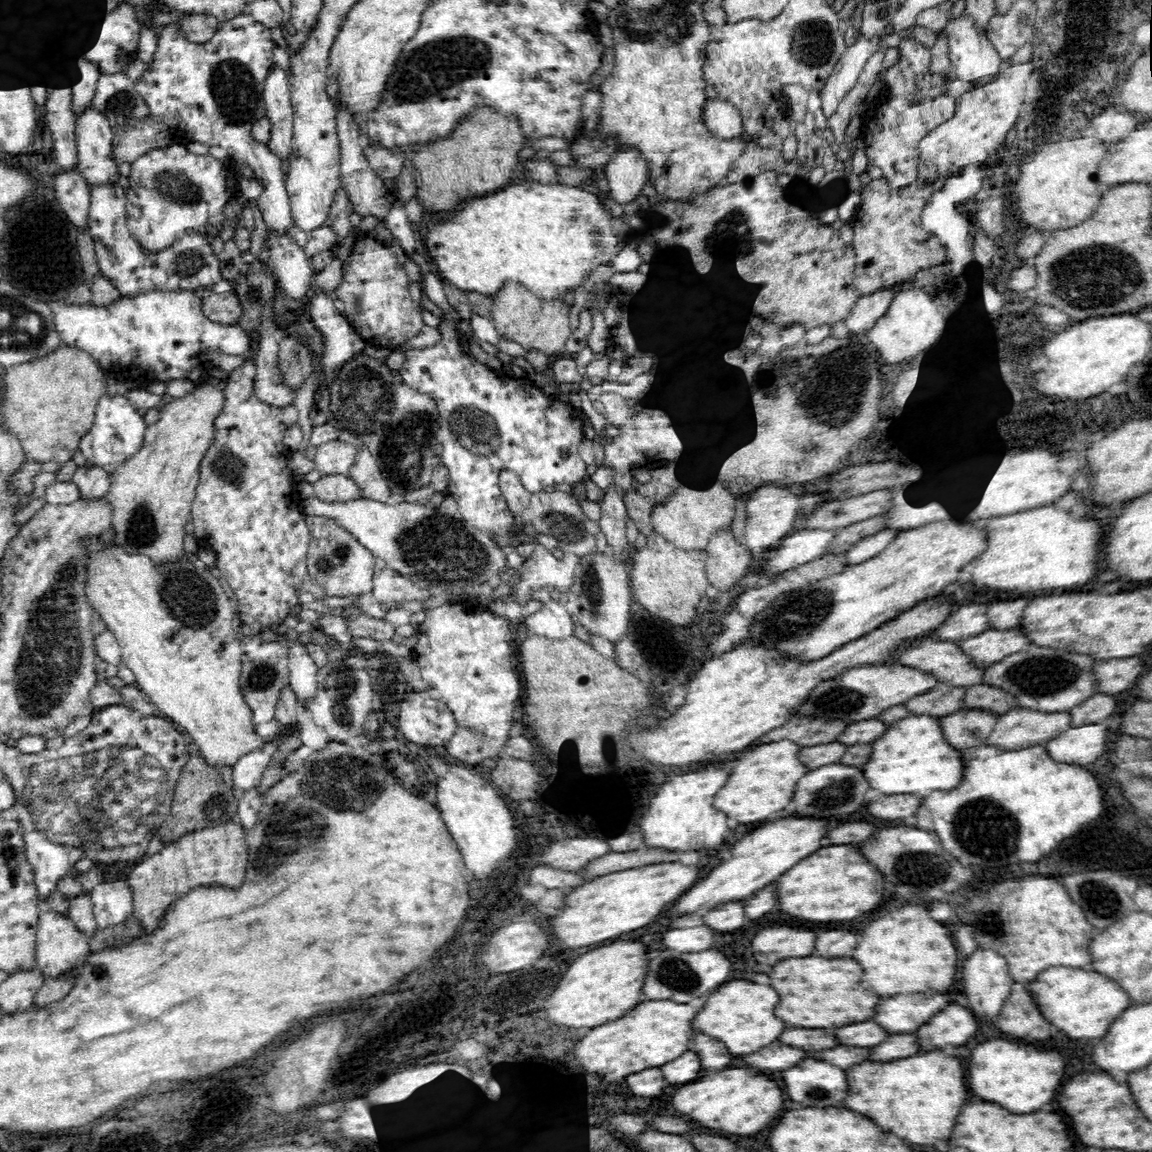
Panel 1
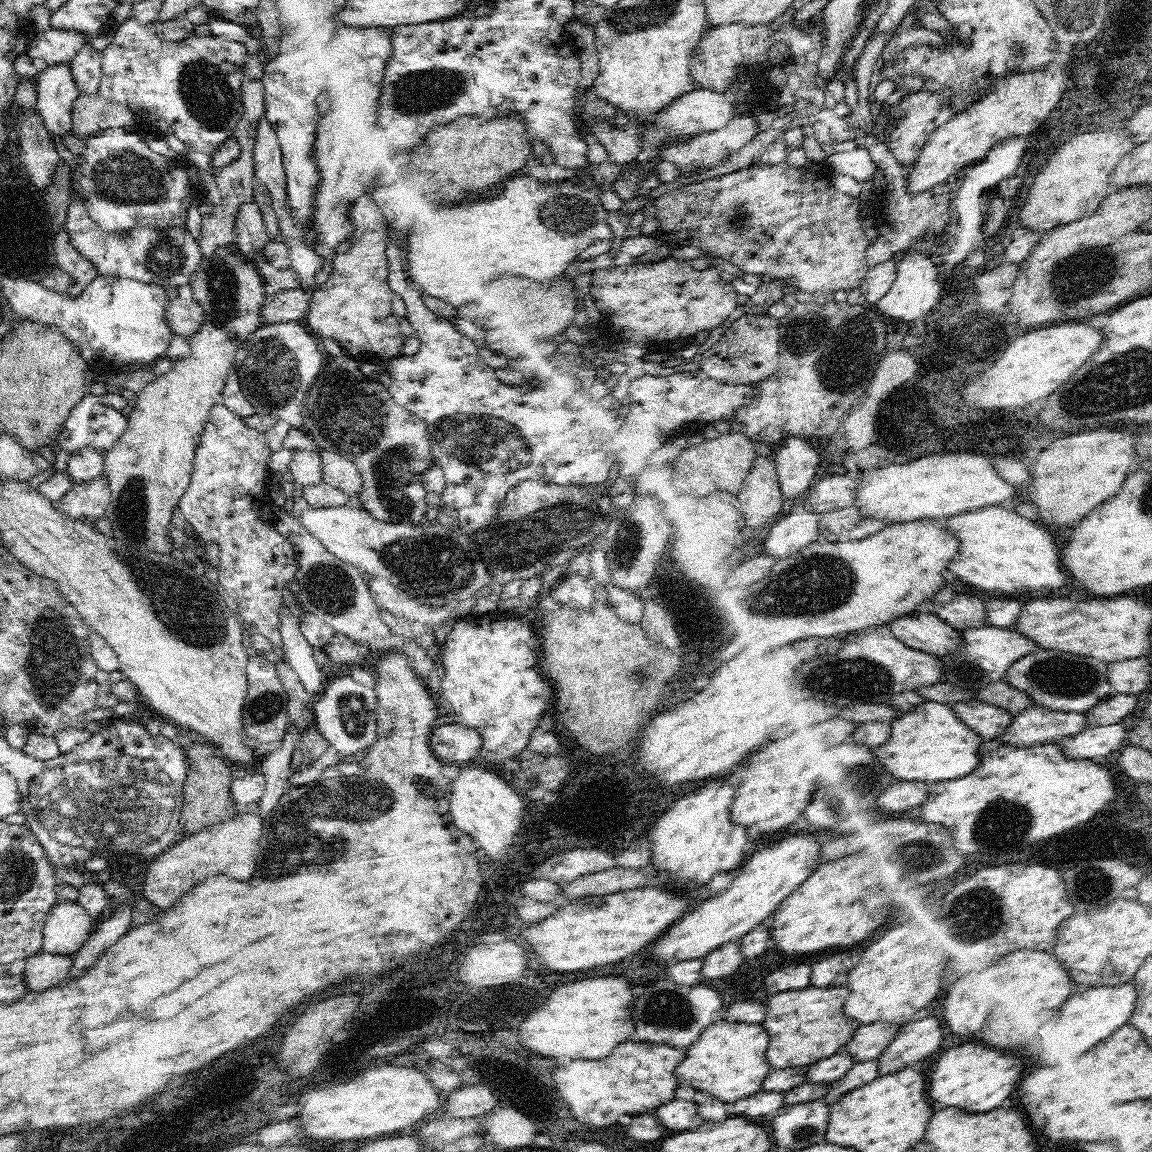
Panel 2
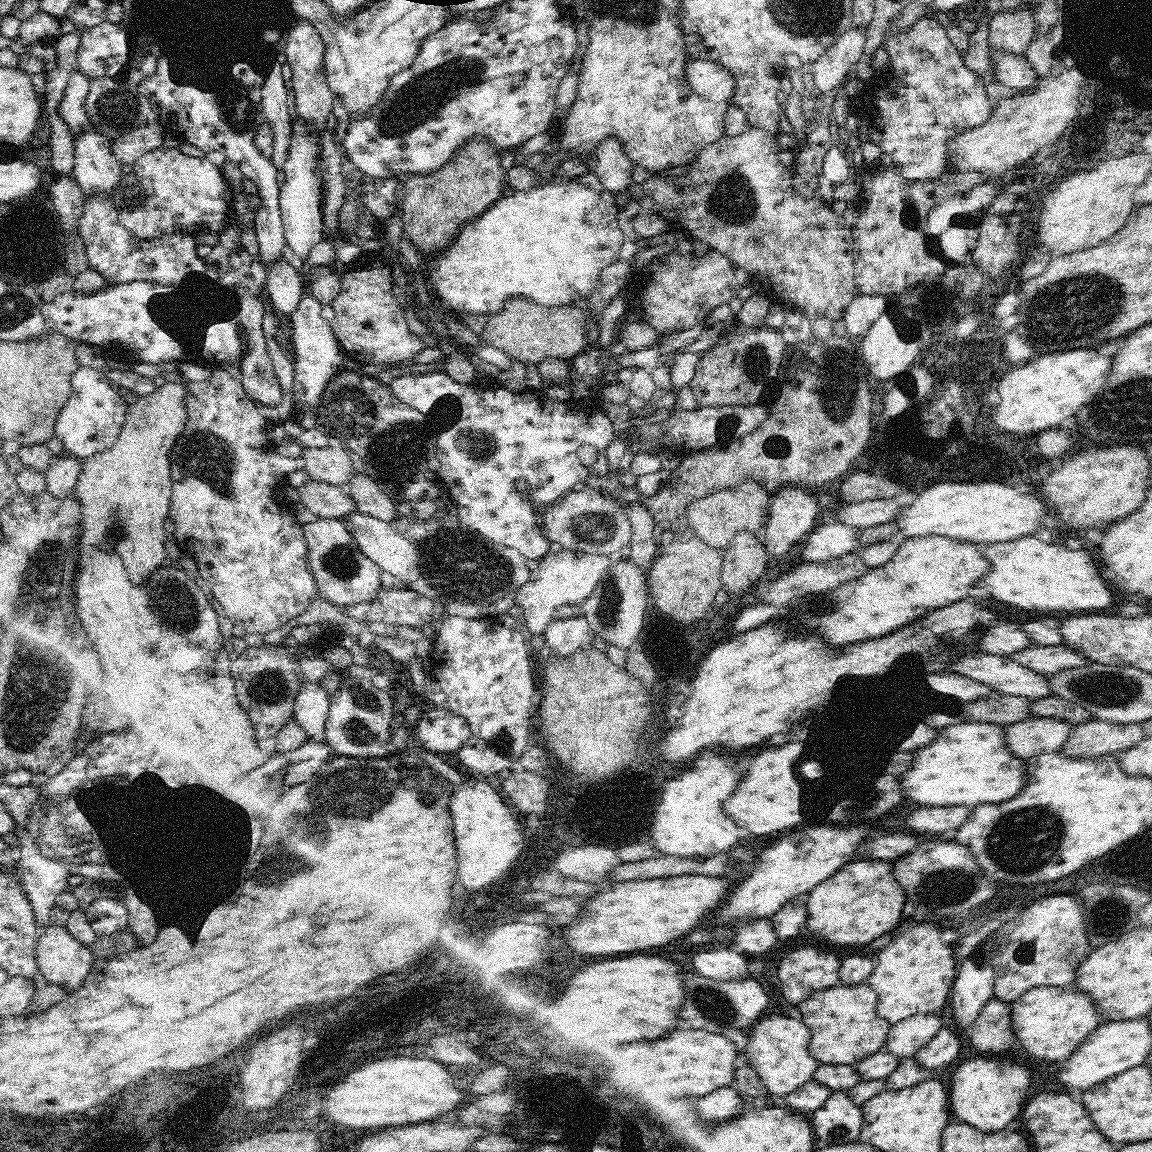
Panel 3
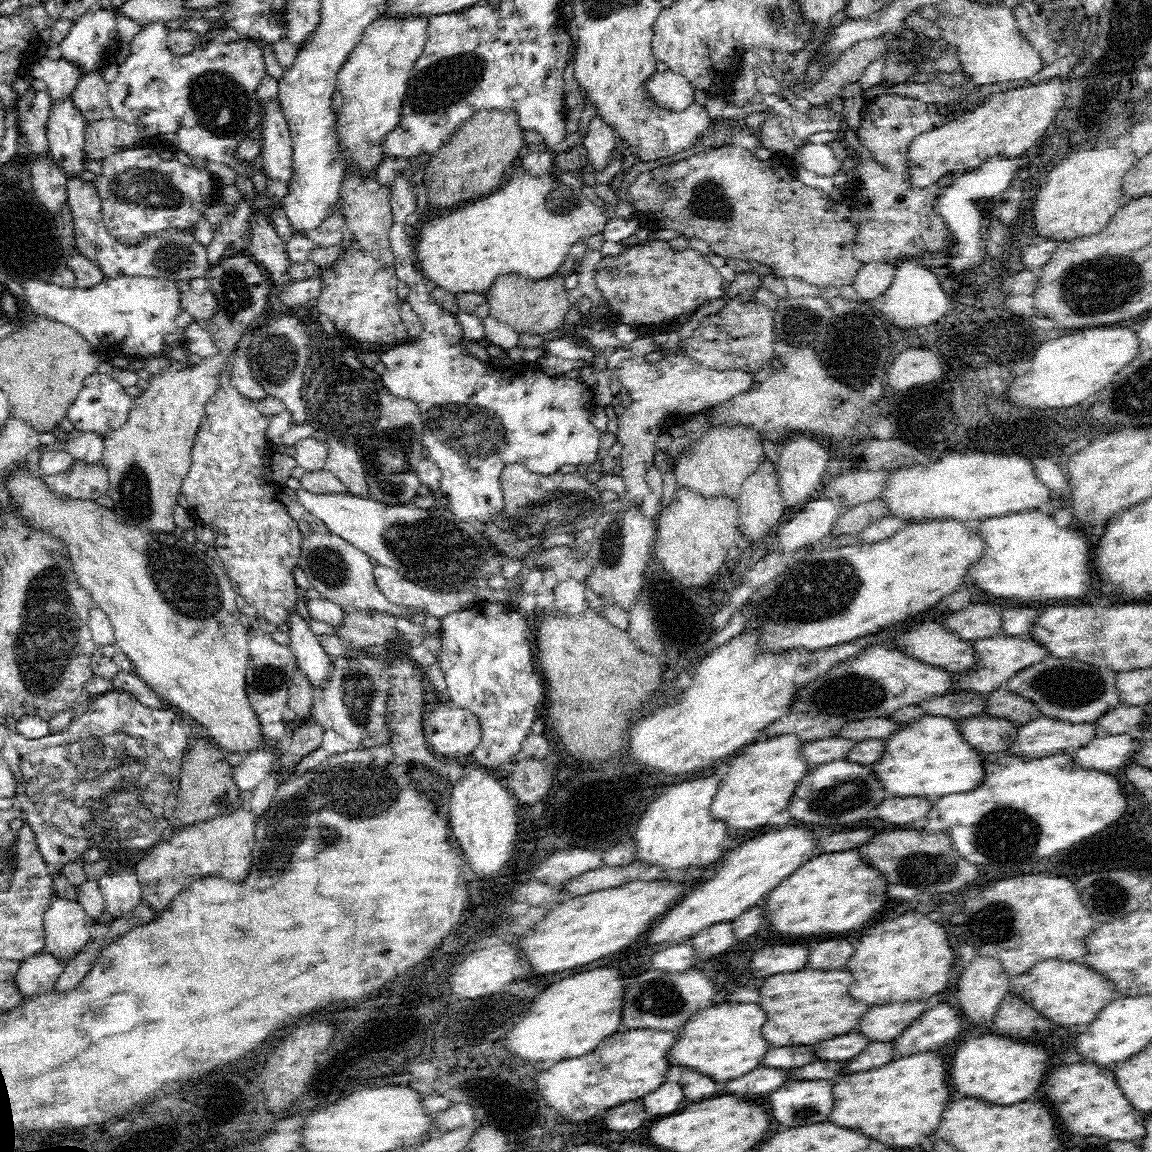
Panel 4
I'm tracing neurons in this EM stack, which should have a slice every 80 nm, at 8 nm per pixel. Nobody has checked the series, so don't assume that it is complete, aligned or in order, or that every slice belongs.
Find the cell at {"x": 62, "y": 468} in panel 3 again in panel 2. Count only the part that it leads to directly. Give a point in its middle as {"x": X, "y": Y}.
{"x": 86, "y": 464}

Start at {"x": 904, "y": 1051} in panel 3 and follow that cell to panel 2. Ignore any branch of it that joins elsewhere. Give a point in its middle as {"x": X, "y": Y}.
{"x": 868, "y": 1043}

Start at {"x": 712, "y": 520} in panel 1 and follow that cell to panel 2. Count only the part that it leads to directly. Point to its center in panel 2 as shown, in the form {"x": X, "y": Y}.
{"x": 721, "y": 464}

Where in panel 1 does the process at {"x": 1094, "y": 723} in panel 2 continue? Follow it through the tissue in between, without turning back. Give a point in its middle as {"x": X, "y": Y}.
{"x": 1097, "y": 708}

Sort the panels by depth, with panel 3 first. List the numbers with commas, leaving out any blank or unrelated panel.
3, 1, 4, 2

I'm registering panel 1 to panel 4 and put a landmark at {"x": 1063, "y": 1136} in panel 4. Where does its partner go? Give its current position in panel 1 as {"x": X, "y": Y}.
{"x": 1072, "y": 1150}

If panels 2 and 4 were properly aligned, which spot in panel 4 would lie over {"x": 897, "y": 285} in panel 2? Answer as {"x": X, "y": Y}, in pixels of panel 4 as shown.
{"x": 896, "y": 282}

